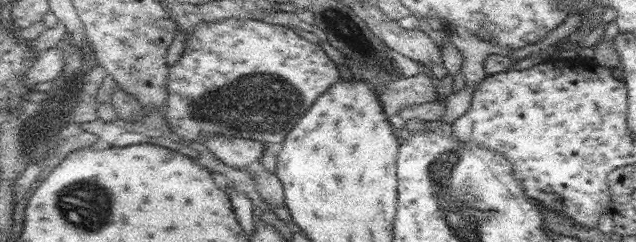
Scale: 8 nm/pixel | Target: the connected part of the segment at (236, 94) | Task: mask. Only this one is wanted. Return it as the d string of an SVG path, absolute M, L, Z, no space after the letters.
M228 19L197 24L179 61L169 66L164 110L173 132L198 144L203 137L223 133L266 143L282 143L311 104L341 78L339 67L318 43L309 42L291 27L265 24L256 19Z

